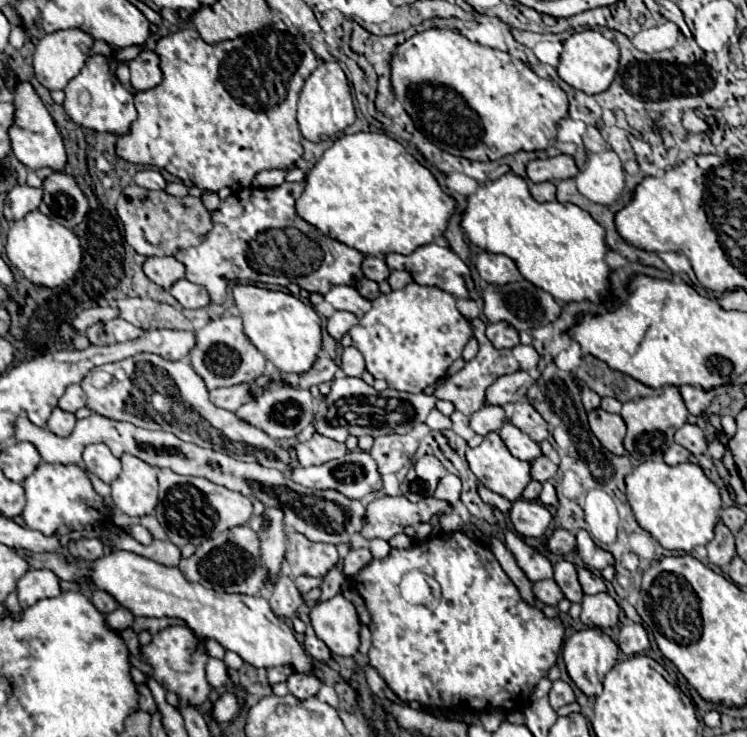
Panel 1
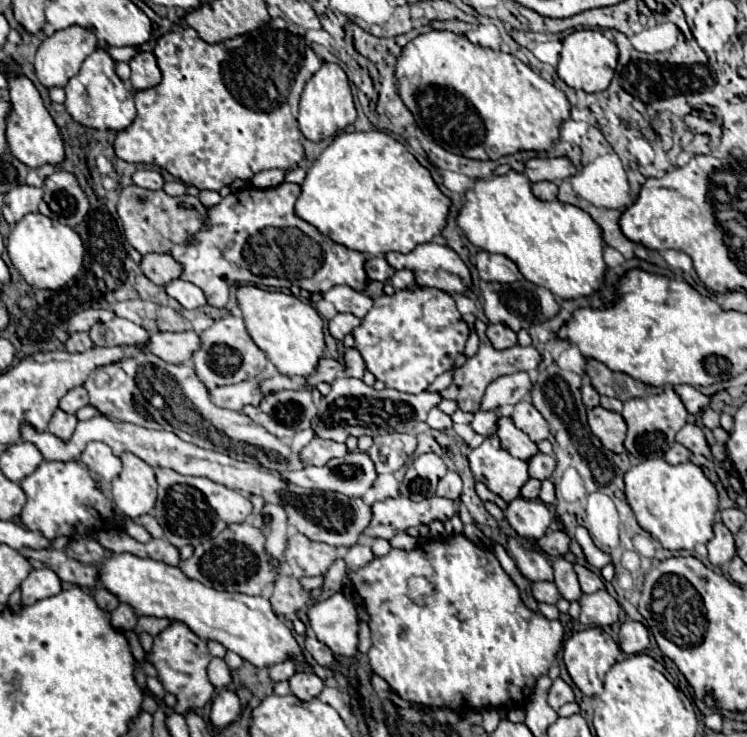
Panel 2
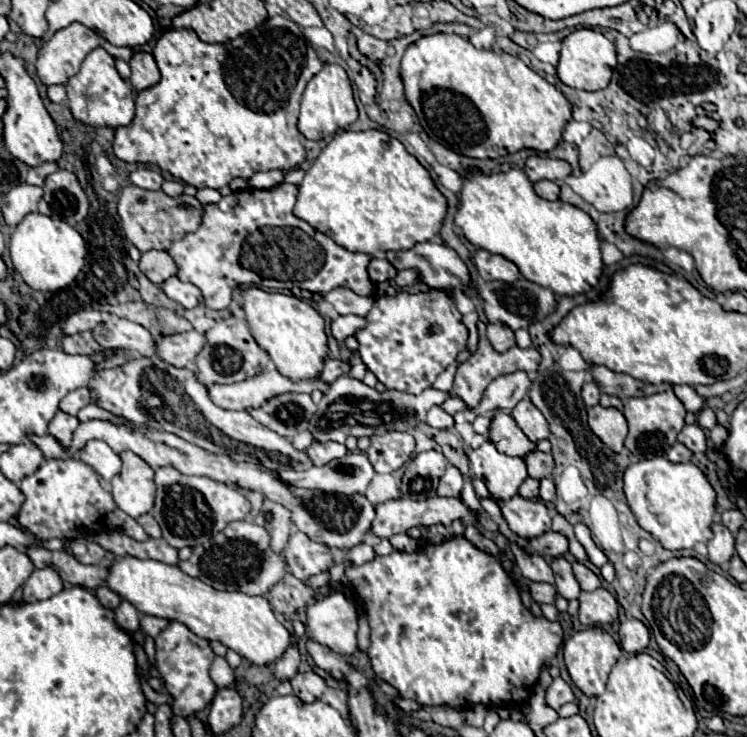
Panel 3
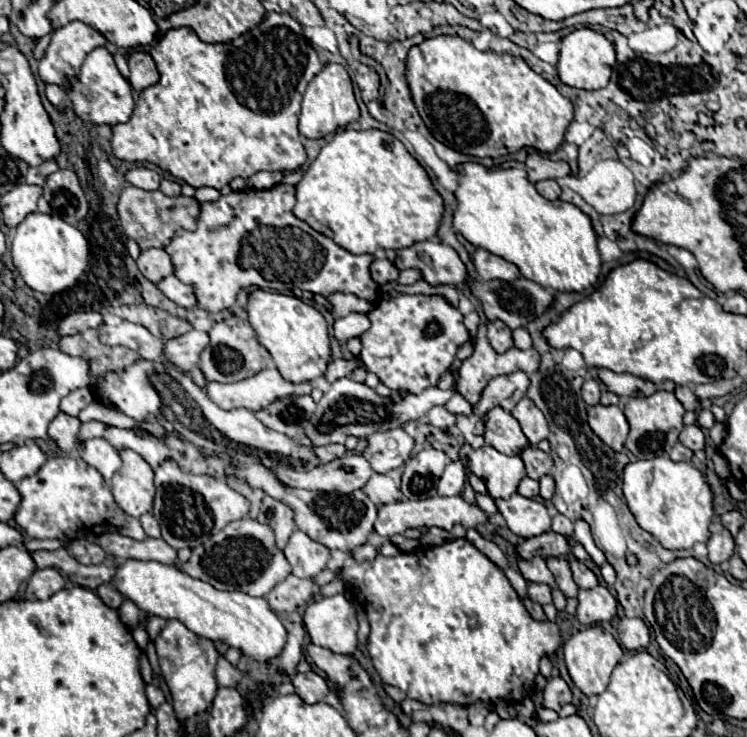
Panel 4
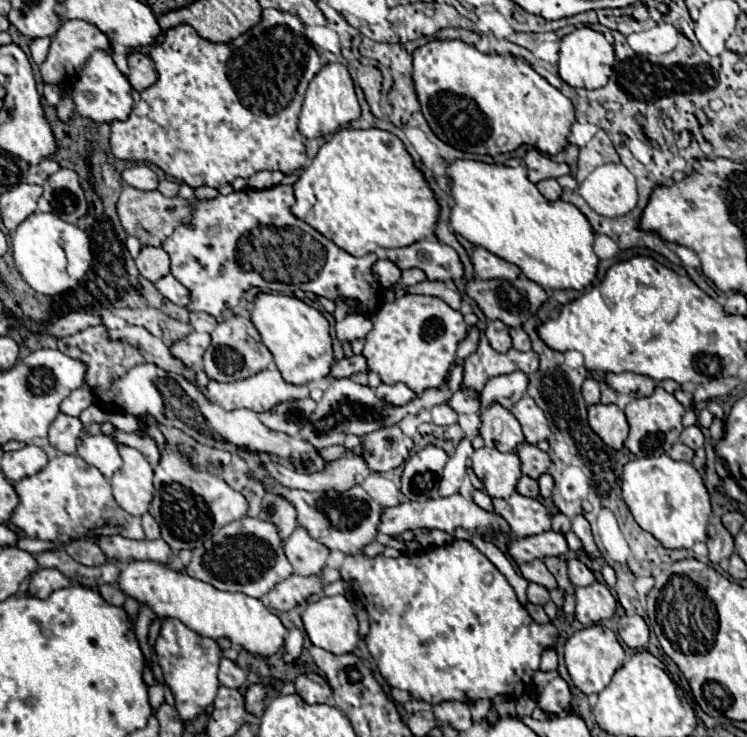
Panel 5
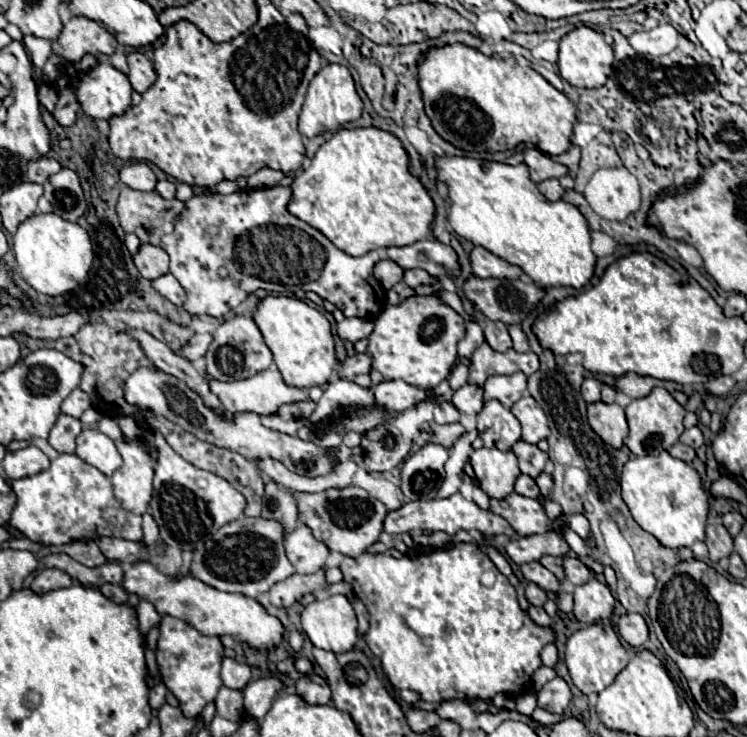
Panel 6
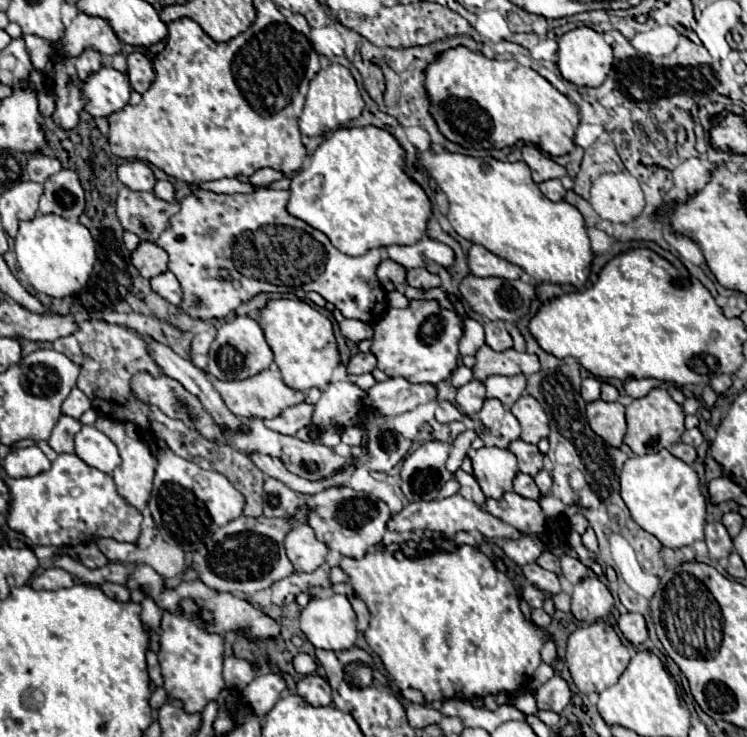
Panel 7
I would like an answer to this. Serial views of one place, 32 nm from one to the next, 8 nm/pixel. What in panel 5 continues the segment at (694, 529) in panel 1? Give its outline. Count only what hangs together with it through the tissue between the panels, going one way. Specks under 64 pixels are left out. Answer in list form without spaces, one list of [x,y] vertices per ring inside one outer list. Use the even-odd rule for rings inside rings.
[[[650,456],[650,458],[636,458],[624,466],[622,474],[622,496],[628,504],[634,520],[646,532],[650,532],[664,548],[692,548],[694,542],[706,542],[706,526],[710,508],[710,494],[698,474],[698,470],[682,460],[672,460],[670,456]]]

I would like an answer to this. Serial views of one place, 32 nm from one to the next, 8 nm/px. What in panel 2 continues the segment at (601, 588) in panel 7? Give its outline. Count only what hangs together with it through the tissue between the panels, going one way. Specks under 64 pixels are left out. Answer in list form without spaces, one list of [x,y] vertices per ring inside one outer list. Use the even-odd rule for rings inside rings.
[[[594,592],[594,594],[582,594],[580,598],[580,622],[584,626],[608,626],[618,620],[620,606],[618,602],[606,592]]]

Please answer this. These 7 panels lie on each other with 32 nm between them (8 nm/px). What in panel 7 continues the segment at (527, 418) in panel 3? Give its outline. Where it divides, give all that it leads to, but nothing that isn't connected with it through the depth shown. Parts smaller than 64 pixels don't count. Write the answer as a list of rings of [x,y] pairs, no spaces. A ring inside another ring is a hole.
[[[530,394],[520,396],[514,402],[514,406],[510,408],[510,412],[520,422],[520,428],[522,428],[520,438],[524,442],[538,444],[542,438],[548,436],[548,432],[550,432],[548,416],[546,416],[544,408],[540,408],[540,402],[534,396],[530,396]]]

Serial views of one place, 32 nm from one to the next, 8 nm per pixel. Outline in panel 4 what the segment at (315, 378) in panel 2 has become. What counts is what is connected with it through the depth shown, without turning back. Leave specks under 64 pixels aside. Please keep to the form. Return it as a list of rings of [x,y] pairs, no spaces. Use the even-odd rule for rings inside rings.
[[[352,356],[350,360],[332,360],[328,364],[328,372],[326,372],[326,378],[330,382],[334,382],[336,378],[342,378],[342,376],[350,376],[356,368],[362,368],[364,362],[358,358],[358,356]]]

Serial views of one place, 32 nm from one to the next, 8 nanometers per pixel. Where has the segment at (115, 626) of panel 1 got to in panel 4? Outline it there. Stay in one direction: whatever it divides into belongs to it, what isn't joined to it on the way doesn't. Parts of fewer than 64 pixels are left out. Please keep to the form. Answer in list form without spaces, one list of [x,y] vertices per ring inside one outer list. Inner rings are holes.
[[[126,600],[120,606],[120,618],[130,630],[134,630],[138,624],[138,618],[140,618],[140,608],[136,608],[136,604],[132,604],[132,600]]]

